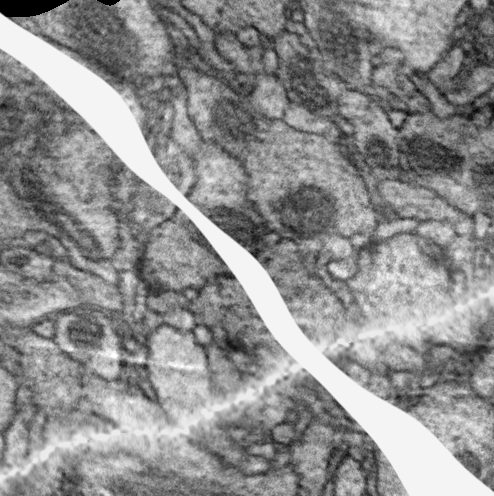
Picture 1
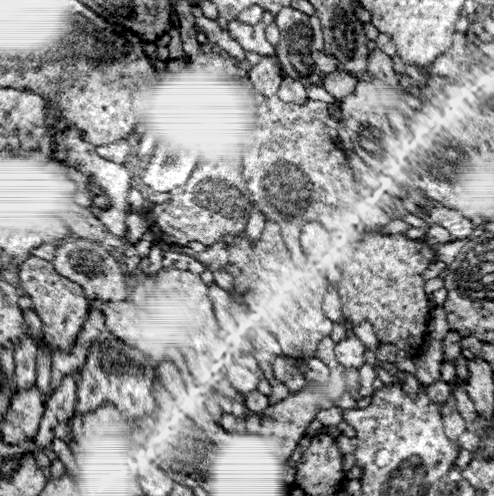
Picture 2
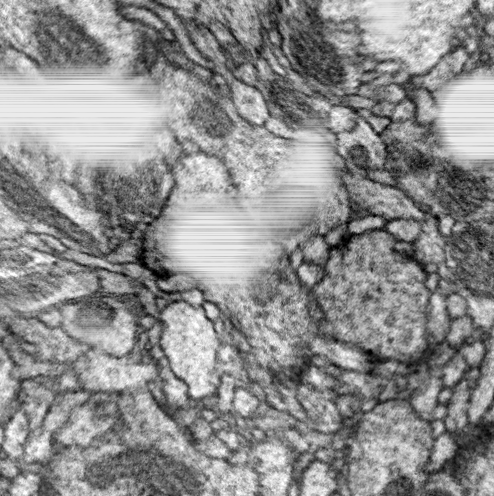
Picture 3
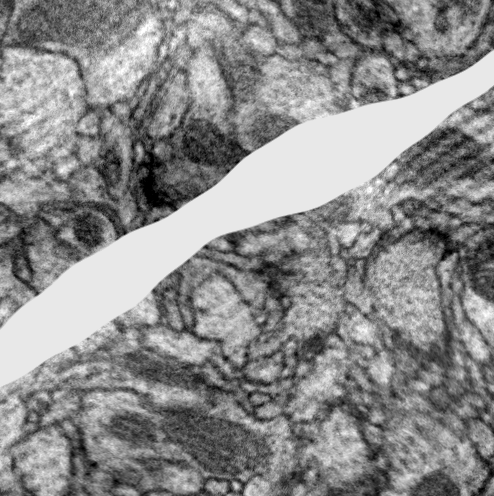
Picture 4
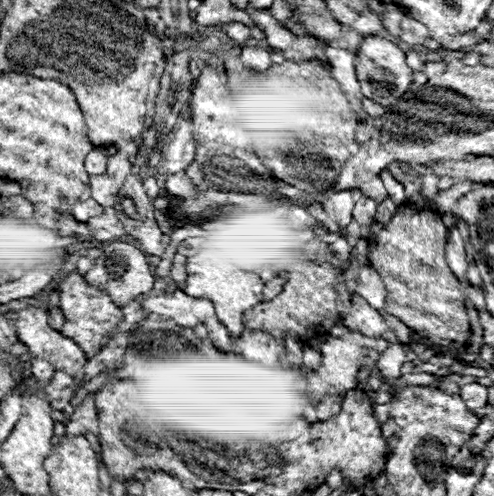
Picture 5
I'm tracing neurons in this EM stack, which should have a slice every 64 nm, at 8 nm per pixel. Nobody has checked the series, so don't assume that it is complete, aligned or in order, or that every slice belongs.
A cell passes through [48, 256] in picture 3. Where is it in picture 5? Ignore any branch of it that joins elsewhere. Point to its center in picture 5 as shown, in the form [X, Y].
[84, 211]

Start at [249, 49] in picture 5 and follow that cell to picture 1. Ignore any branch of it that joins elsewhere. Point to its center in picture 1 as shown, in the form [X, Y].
[270, 98]

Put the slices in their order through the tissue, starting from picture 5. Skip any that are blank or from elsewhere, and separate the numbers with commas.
5, 4, 2, 1, 3

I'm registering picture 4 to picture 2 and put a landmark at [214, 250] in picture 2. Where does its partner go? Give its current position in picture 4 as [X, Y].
[245, 250]

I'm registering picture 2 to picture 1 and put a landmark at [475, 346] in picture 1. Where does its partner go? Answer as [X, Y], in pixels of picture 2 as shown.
[418, 339]

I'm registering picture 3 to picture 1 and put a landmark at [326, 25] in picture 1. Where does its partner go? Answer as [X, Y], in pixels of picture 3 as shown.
[306, 54]

